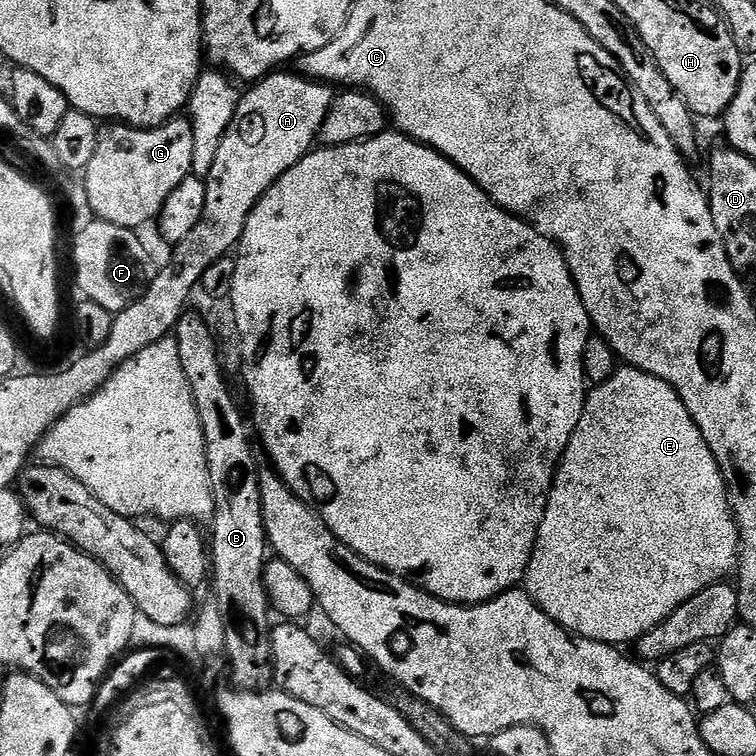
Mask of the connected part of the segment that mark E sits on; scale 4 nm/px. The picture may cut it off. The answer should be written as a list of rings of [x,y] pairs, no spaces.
[[[620,366],[615,375],[599,381],[596,388],[584,397],[582,418],[566,446],[556,468],[556,477],[548,495],[546,514],[542,518],[542,526],[538,530],[536,545],[528,563],[526,573],[526,591],[549,618],[558,622],[578,636],[585,636],[603,644],[625,646],[631,642],[639,642],[650,630],[654,630],[664,620],[681,608],[694,594],[706,590],[706,586],[719,584],[737,571],[740,555],[740,529],[732,515],[732,501],[728,499],[728,483],[724,481],[724,471],[718,466],[702,430],[694,422],[690,410],[682,402],[675,390],[662,378],[641,368]]]

